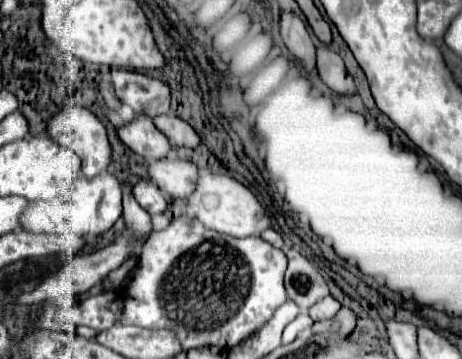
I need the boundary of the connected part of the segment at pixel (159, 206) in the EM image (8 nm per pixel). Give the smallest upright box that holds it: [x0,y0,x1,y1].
[132,180,166,214]

